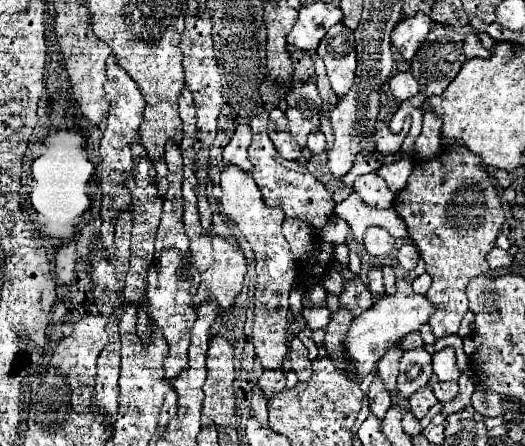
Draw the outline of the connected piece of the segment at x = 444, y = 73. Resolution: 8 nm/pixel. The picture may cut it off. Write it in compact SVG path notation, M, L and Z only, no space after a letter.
M436 26L436 28L432 28L430 34L428 34L428 38L426 38L426 42L420 46L420 50L416 52L416 56L414 56L414 60L412 60L412 74L414 74L414 78L420 82L420 92L418 92L414 98L406 100L406 102L400 106L400 110L394 114L394 118L392 118L390 124L388 124L390 130L398 134L398 132L402 130L402 126L404 126L406 116L410 116L414 110L418 110L430 96L442 94L442 92L446 90L446 86L448 86L448 84L456 78L456 74L460 72L464 60L466 60L466 56L464 56L464 50L462 50L462 36L460 36L458 32L454 32L452 28L448 28L448 26Z

